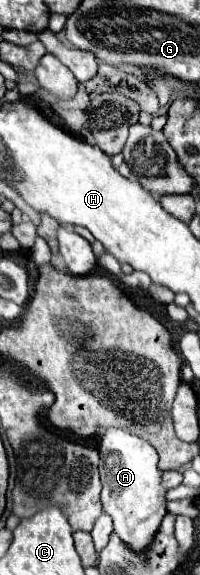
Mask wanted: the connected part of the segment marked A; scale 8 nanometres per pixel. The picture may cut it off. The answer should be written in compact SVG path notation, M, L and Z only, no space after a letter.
M108 428L100 436L100 480L102 480L102 506L114 520L114 532L136 552L142 552L156 534L164 514L166 514L166 488L162 482L162 472L158 470L158 454L150 442L142 440L120 428Z

